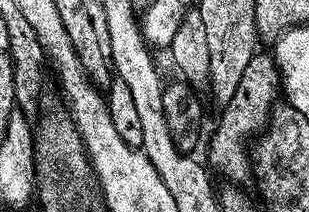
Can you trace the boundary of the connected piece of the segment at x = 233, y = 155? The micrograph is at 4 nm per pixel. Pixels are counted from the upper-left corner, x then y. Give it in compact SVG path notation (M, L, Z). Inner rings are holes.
M257 53L250 61L250 65L246 65L246 69L242 73L242 81L238 81L238 85L234 89L234 97L230 97L230 101L223 104L221 111L224 112L221 113L220 120L216 123L216 132L213 133L212 140L208 143L206 163L213 172L225 171L232 178L229 180L236 185L245 182L243 180L244 167L240 164L243 159L244 162L246 159L244 142L248 138L251 140L261 130L262 124L271 116L272 108L281 91L280 69L275 58L271 54ZM260 122L262 122L261 127ZM256 130L258 131L255 133Z

